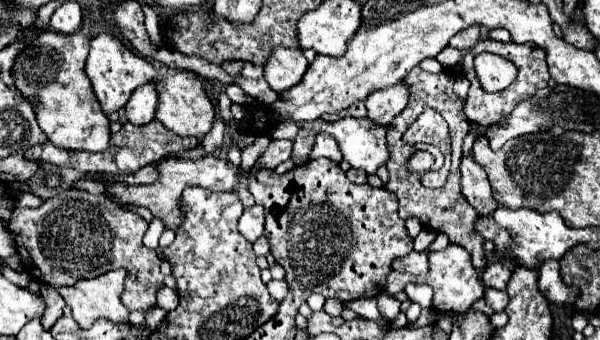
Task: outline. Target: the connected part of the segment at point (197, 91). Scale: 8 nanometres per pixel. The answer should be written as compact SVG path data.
M167 71L161 79L155 81L155 91L159 95L159 107L155 117L173 133L179 137L197 137L201 139L209 129L215 119L215 105L207 97L203 89L203 81L195 75L189 75L187 71Z

